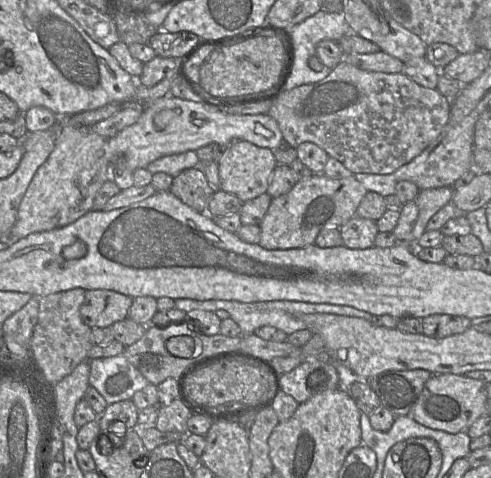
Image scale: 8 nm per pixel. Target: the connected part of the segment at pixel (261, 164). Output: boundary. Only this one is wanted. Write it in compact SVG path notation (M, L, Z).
M236 140L225 147L217 165L220 189L235 195L245 203L267 192L277 162L269 148L262 148L244 140Z

